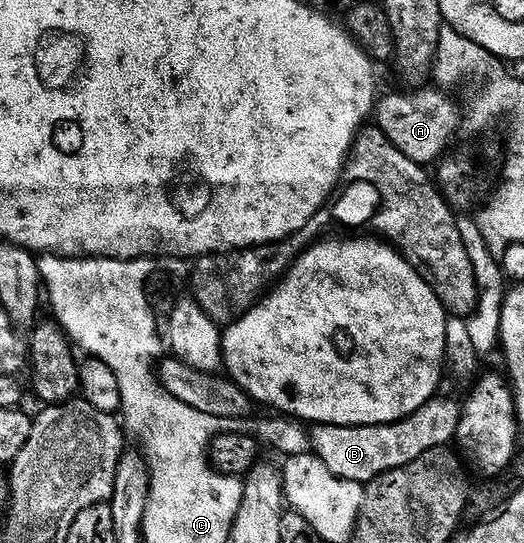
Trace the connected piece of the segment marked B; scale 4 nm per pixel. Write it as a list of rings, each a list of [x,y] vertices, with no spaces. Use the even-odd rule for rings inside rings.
[[[435,398],[420,406],[411,416],[406,416],[394,424],[374,426],[336,426],[319,424],[309,429],[310,447],[313,455],[332,470],[341,480],[351,480],[367,485],[377,476],[391,472],[393,468],[404,466],[420,454],[433,448],[449,445],[458,434],[458,419],[462,417],[459,401]]]

